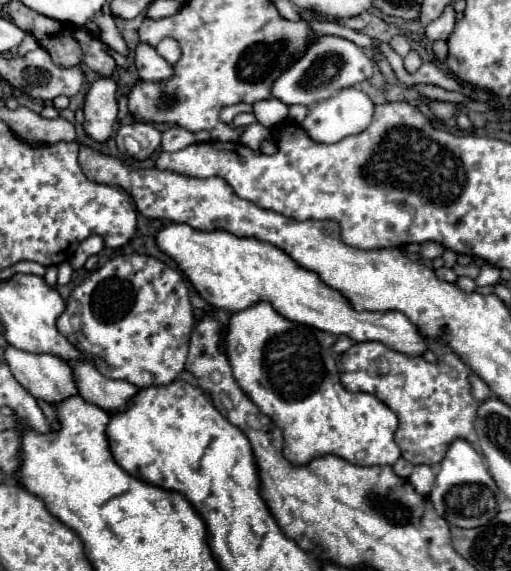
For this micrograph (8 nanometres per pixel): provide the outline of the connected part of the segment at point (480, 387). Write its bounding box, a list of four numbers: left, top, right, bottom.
[470,373,492,401]

